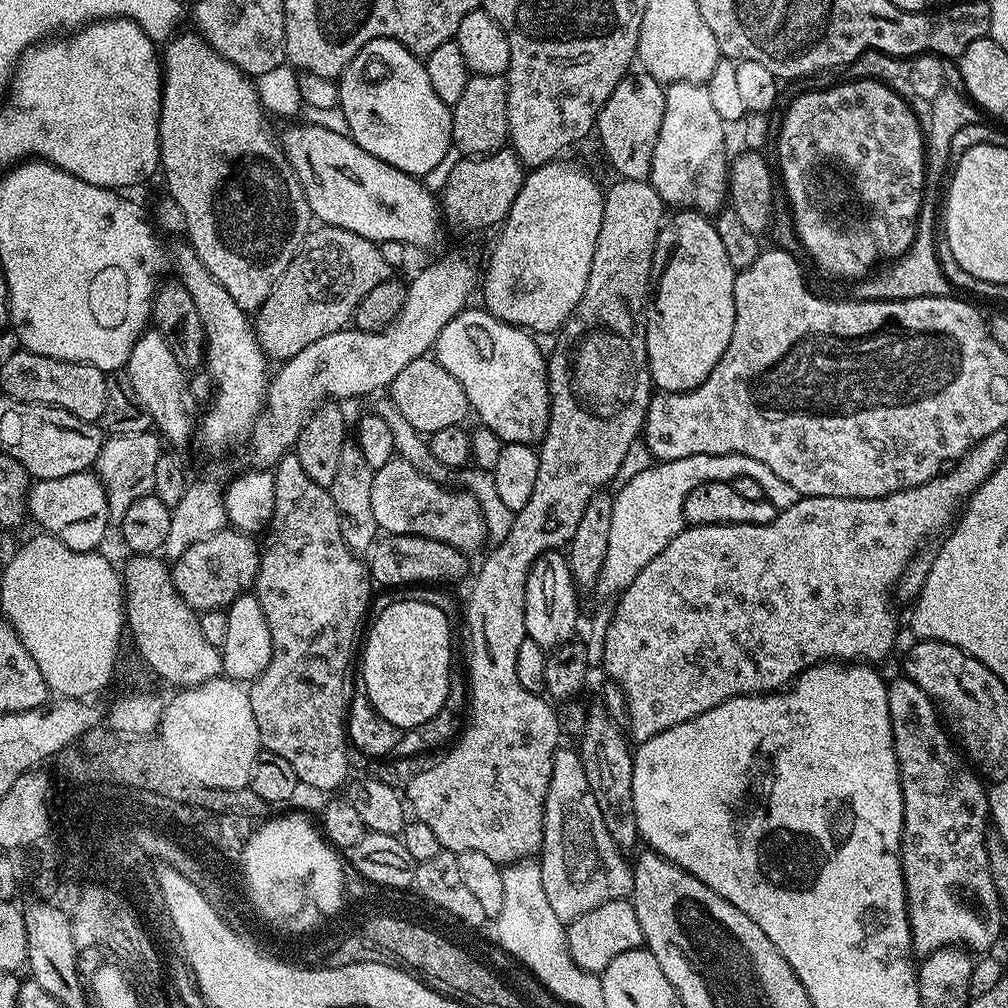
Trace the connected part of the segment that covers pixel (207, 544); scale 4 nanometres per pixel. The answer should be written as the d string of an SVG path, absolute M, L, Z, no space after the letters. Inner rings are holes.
M225 526L220 532L210 534L205 540L194 542L192 546L184 551L180 557L171 565L172 581L181 598L195 608L197 613L215 608L227 609L229 604L245 595L255 585L256 571L260 565L260 548L251 535L247 532L238 532L231 526Z

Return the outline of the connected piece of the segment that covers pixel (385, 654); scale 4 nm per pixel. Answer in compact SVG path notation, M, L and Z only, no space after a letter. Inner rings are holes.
M398 601L375 613L374 619L376 621L373 622L369 632L367 629L366 639L362 644L362 660L364 656L362 683L366 686L366 694L374 710L378 710L378 714L382 714L386 722L394 722L394 726L402 730L419 726L433 717L446 701L451 666L451 638L454 635L454 629L448 625L449 613L424 601Z

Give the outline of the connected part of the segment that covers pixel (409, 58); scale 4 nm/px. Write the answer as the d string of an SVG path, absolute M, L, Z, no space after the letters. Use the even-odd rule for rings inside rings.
M371 40L348 63L347 80L348 97L343 97L342 107L350 124L349 136L358 146L362 146L362 150L417 178L423 178L442 161L448 148L452 146L452 110L442 102L442 98L438 98L438 94L434 94L434 86L430 86L430 78L426 75L421 57L406 50L406 46L396 40Z

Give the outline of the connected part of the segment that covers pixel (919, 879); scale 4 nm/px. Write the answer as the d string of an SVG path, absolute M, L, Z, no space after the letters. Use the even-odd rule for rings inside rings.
M903 674L897 676L897 680L889 679L887 681L888 705L890 706L890 726L894 734L894 746L896 747L898 770L900 771L900 785L902 786L904 829L900 839L899 858L902 874L904 875L906 894L908 895L908 921L912 927L912 951L921 957L926 957L939 948L963 946L973 953L984 954L991 949L988 947L1000 936L1000 915L1002 915L998 890L994 886L994 878L990 878L990 858L986 858L986 834L990 830L988 788L985 781L970 767L969 761L962 755L961 749L954 743L953 737L946 731L936 703L928 697L926 690L922 690L922 686L918 686Z

